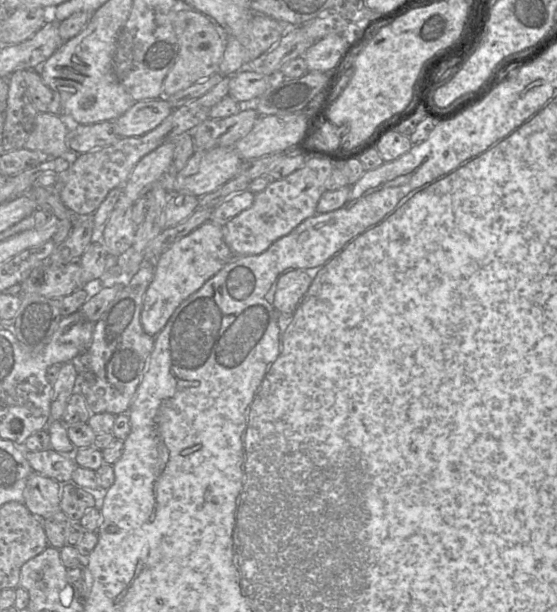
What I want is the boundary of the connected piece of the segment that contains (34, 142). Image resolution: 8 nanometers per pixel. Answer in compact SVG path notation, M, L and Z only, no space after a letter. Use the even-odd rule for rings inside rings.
M39 112L24 147L28 150L42 151L49 157L69 158L71 161L76 154L66 144L68 131L69 127L61 116Z

